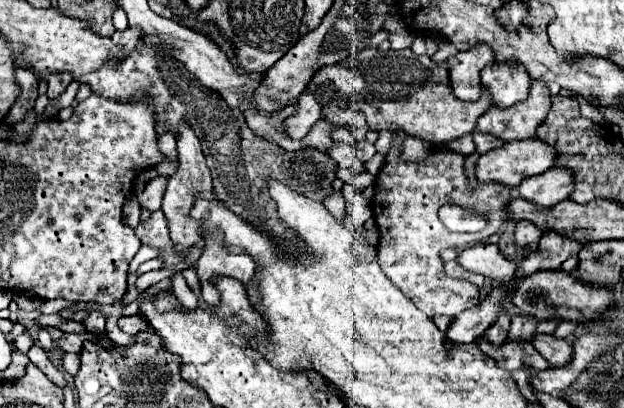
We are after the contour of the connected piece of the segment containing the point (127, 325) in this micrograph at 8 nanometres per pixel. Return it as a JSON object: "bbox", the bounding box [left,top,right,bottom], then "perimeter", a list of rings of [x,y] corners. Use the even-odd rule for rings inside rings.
{"bbox":[118,312,154,334],"perimeter":[[[138,312],[138,314],[132,314],[132,316],[122,316],[118,320],[118,326],[122,332],[126,334],[138,334],[138,332],[154,332],[152,326],[148,326],[146,318]]]}

